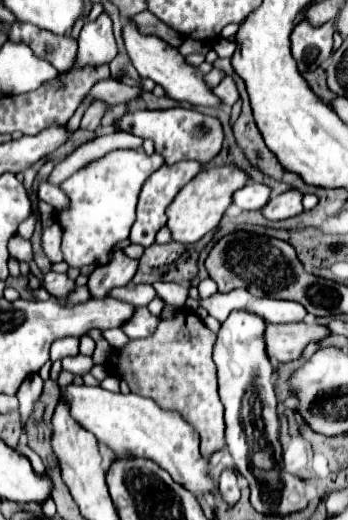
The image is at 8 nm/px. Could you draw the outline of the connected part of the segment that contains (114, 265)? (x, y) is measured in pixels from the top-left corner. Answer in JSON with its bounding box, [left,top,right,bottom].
[87,249,139,299]

